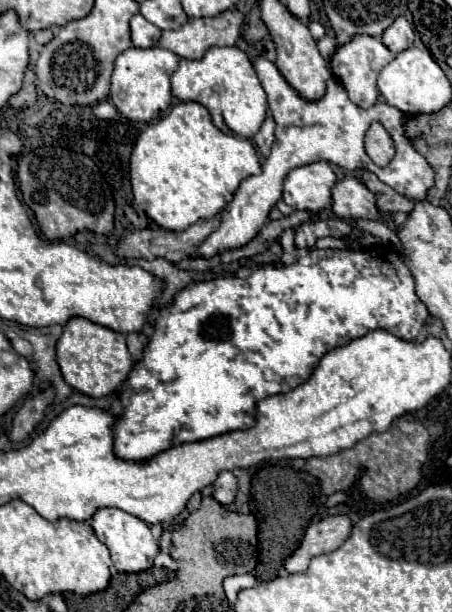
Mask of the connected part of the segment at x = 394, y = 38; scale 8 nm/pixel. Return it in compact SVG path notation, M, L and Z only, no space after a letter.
M404 16L396 18L394 24L384 30L382 42L384 42L384 44L388 46L388 50L394 52L394 54L406 50L406 48L414 42L414 30L412 30L410 22L408 22Z

